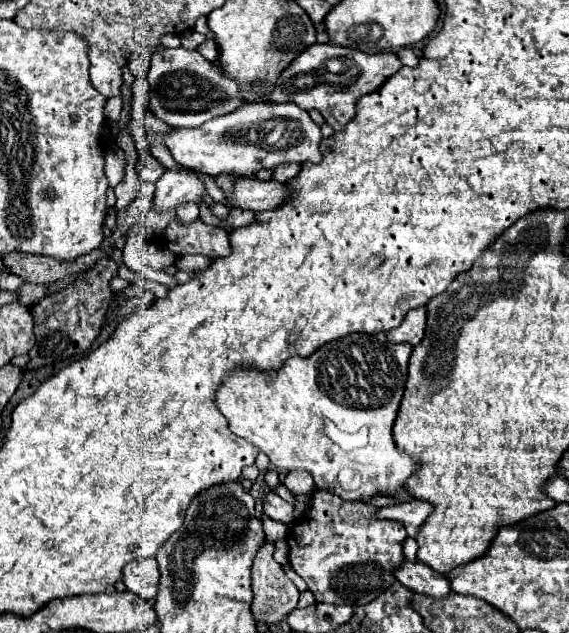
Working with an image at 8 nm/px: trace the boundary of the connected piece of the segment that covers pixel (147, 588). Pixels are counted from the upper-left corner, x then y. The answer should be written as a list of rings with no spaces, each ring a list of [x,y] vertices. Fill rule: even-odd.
[[[136,559],[124,567],[124,585],[136,595],[152,601],[158,593],[158,563],[156,559]]]

